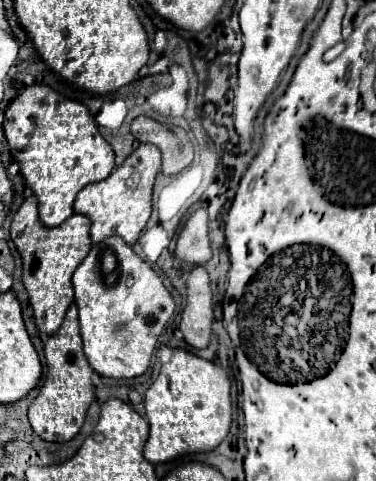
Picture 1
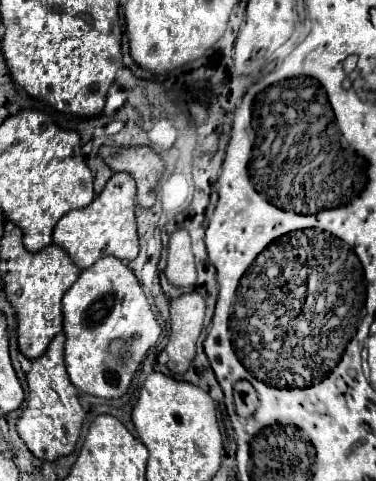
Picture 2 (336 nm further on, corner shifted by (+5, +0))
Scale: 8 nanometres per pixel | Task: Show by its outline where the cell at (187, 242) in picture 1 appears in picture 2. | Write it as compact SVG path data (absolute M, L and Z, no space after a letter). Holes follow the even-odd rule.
M175 229L169 239L169 255L165 275L175 287L193 287L197 281L197 267L191 251L191 237L187 229Z

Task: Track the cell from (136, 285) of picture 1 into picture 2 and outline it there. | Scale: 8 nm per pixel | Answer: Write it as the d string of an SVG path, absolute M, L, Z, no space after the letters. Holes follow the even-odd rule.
M113 255L101 257L89 269L83 269L75 285L63 295L63 331L65 331L65 365L71 383L83 393L113 399L127 393L135 371L139 369L145 353L157 343L161 325L151 311L151 305L133 275L133 271Z

